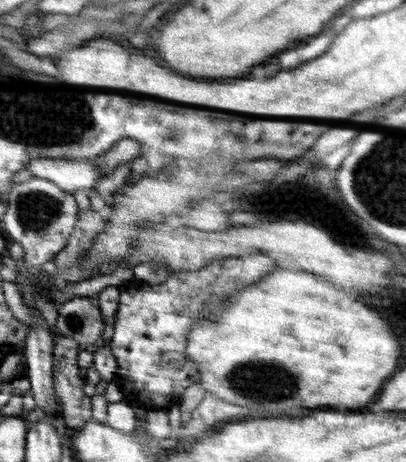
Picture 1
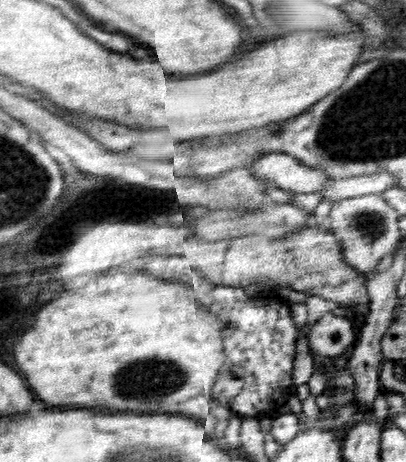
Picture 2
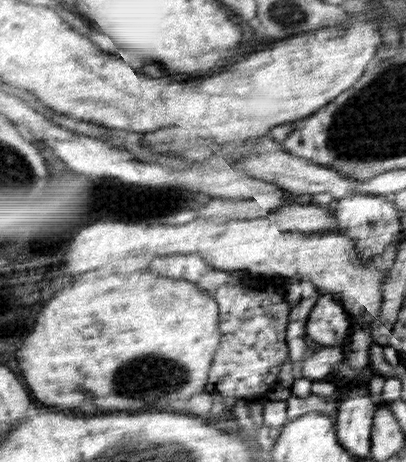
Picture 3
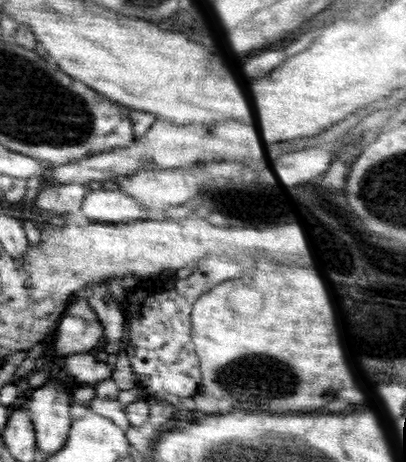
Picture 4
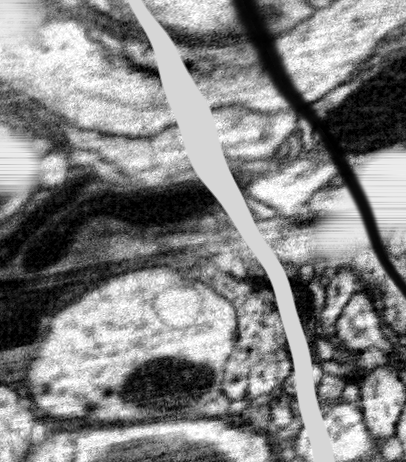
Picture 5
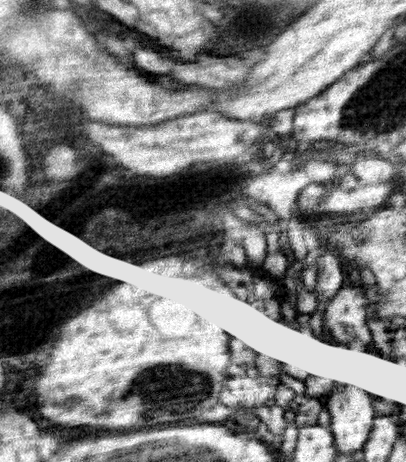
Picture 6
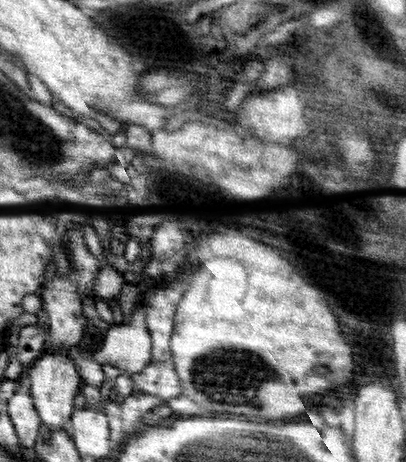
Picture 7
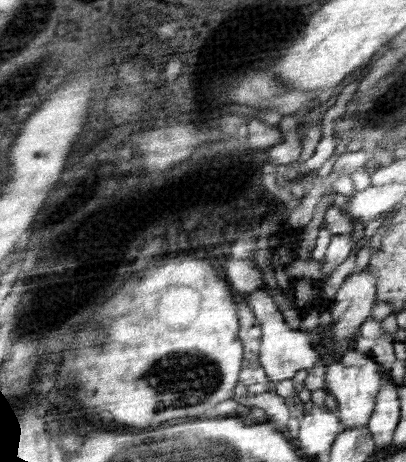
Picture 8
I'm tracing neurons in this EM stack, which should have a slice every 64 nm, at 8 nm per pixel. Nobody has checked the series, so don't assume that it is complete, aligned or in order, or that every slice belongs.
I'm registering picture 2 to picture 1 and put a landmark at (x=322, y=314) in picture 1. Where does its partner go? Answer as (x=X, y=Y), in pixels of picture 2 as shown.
(x=84, y=313)

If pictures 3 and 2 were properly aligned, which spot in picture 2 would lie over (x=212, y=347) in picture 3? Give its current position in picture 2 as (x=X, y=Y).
(x=219, y=361)

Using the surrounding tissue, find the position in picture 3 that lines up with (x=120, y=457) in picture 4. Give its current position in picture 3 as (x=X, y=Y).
(x=289, y=455)

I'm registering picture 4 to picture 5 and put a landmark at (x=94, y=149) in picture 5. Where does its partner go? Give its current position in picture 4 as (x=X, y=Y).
(x=296, y=155)

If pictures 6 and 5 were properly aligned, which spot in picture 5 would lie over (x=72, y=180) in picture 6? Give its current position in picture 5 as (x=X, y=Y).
(x=63, y=188)

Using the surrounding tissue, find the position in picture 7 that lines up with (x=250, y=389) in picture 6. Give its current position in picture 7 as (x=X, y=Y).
(x=155, y=378)

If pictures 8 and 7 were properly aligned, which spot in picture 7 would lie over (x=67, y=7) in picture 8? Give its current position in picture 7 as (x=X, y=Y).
(x=333, y=13)

